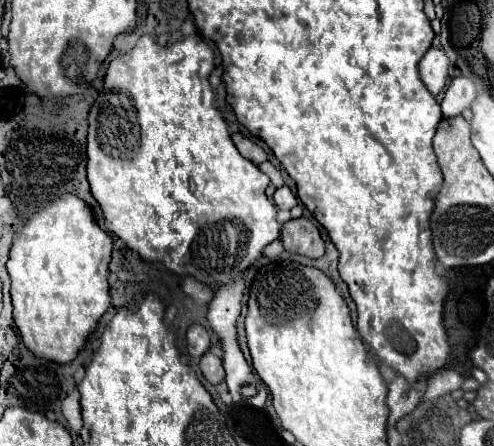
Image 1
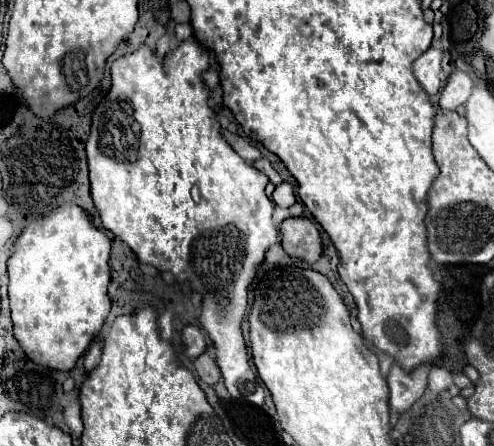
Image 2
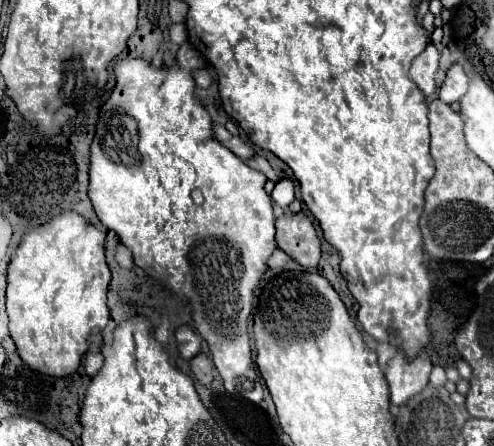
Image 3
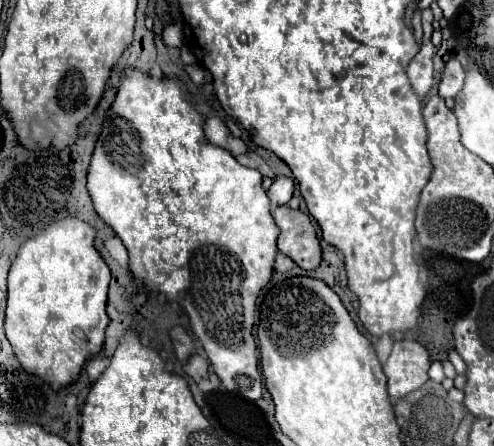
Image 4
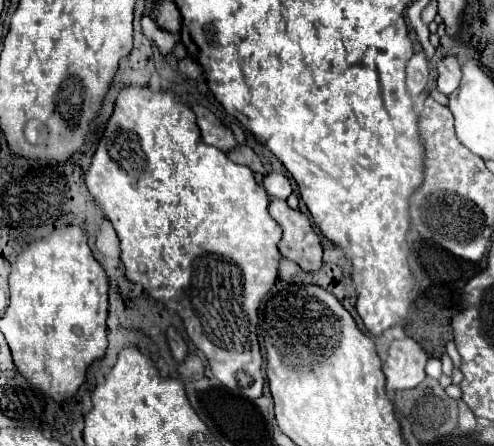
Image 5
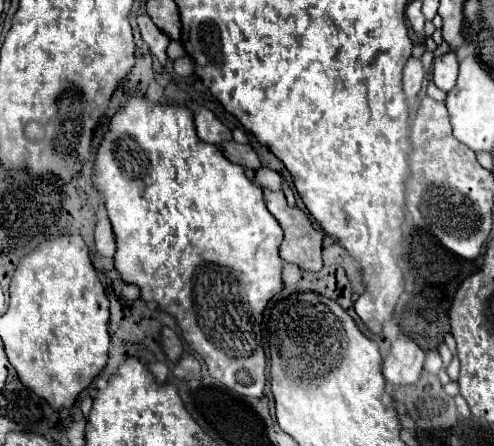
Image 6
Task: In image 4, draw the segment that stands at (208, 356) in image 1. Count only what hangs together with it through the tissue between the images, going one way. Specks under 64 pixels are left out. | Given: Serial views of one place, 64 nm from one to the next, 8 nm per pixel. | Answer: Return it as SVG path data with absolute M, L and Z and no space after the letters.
M192 354L190 360L184 364L184 372L188 376L192 376L196 382L202 382L202 380L208 380L208 376L210 376L210 364L204 356Z

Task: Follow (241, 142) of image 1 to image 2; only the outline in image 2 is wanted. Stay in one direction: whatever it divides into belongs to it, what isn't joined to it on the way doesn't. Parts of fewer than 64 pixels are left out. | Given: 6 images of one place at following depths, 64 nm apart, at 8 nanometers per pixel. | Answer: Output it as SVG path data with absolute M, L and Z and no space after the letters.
M224 130L224 138L228 140L228 144L246 160L246 162L256 162L258 158L262 158L260 150L248 140L248 138L242 138L238 134L230 134L228 130Z

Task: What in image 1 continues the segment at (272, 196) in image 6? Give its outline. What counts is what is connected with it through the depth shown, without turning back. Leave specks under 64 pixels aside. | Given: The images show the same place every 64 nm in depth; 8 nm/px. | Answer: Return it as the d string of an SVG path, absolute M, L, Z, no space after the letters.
M296 218L288 220L282 226L282 242L288 252L302 254L308 258L320 258L324 256L326 244L320 236L320 230L308 220L308 218Z

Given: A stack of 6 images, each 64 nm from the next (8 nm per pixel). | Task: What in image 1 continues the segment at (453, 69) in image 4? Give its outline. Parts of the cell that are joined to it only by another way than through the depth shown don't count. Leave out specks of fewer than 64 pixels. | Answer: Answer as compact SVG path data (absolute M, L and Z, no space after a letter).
M460 76L460 78L454 78L444 94L444 100L442 100L442 114L444 118L454 118L454 116L460 116L466 108L472 106L472 102L476 100L476 86L472 80Z

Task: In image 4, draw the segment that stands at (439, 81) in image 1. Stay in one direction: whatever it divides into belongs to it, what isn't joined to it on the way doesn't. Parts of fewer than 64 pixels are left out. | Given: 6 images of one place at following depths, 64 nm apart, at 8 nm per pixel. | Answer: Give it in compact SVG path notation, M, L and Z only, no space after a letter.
M432 32L424 34L422 48L412 58L412 62L410 62L408 70L406 70L412 88L414 88L414 92L420 98L424 98L432 90L432 84L434 84L434 56L436 56L436 48L434 48L430 36L432 36Z

